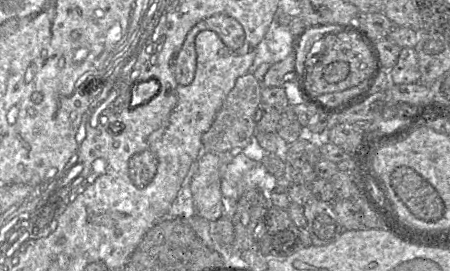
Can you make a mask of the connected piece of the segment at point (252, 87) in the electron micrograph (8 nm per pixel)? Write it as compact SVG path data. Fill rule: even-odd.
M248 72L239 77L225 98L209 130L203 135L203 151L215 154L235 154L250 143L256 135L255 114L261 104L262 83Z

